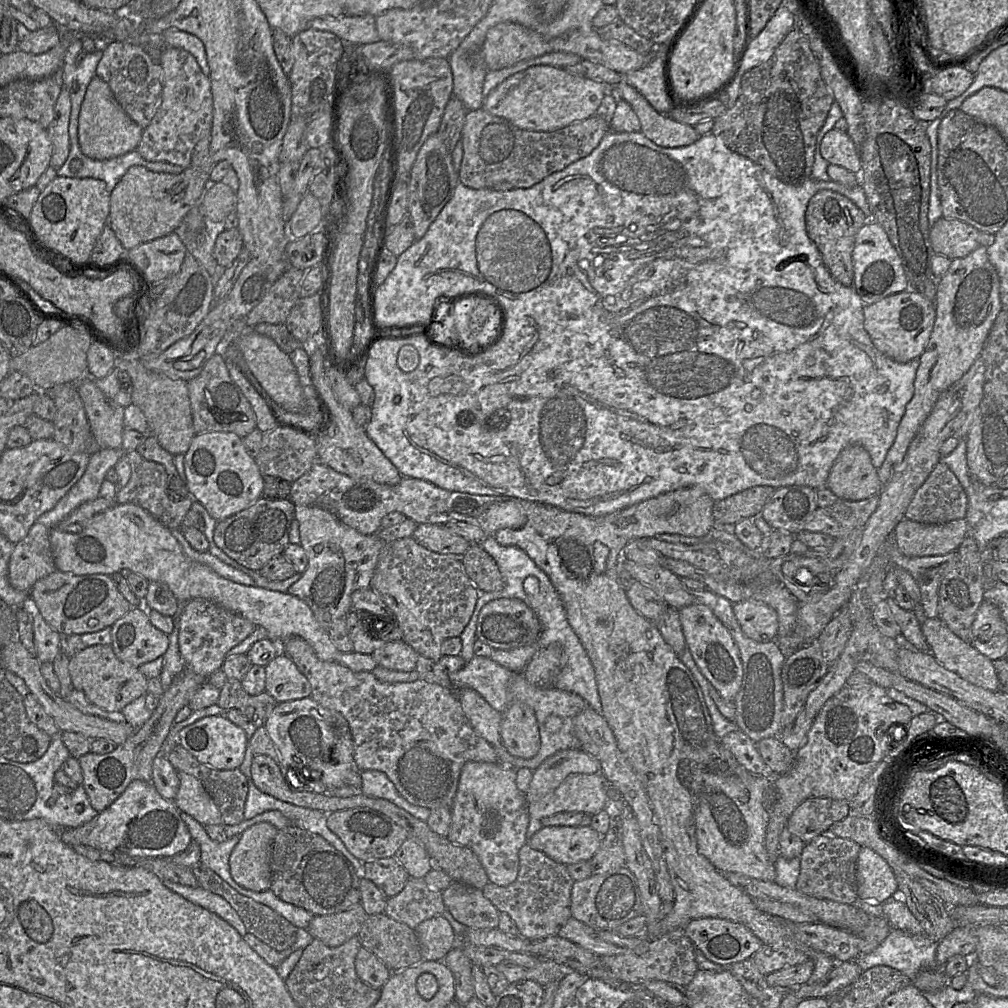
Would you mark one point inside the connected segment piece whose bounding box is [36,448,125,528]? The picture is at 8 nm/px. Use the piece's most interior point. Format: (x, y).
(92, 484)

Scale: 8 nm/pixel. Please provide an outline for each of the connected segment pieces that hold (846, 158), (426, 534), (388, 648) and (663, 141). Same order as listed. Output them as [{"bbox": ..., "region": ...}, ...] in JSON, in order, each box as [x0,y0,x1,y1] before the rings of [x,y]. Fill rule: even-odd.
[{"bbox":[820,128,860,175],"region":[[[835,128],[828,131],[820,144],[820,153],[828,163],[841,166],[856,175],[860,174],[859,149],[847,131],[840,131]]]},{"bbox":[412,524,471,557],"region":[[[418,524],[412,538],[430,551],[457,557],[462,557],[471,545],[443,524]]]},{"bbox":[372,640,419,672],"region":[[[403,640],[387,642],[372,653],[376,663],[384,668],[410,672],[415,670],[419,654]]]},{"bbox":[616,79,700,148],"region":[[[624,79],[616,86],[619,88],[622,100],[629,103],[638,116],[641,132],[656,145],[678,148],[689,146],[700,138],[693,126],[657,112],[644,96]]]}]

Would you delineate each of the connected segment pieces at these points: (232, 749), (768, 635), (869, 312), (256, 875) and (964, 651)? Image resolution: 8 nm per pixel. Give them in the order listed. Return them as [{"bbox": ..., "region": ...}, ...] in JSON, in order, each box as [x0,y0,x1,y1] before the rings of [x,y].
[{"bbox":[179,714,248,770],"region":[[[224,714],[200,718],[181,729],[179,732],[179,745],[200,763],[219,770],[232,770],[239,768],[243,762],[248,738],[245,731],[232,723]]]},{"bbox":[733,600,778,643],"region":[[[747,600],[734,604],[733,612],[748,638],[760,643],[774,641],[778,616],[772,607],[760,601]]]},{"bbox":[864,289,935,363],"region":[[[910,289],[889,295],[864,306],[864,328],[874,346],[884,355],[899,363],[920,358],[930,338],[935,317],[935,302]]]},{"bbox":[229,822,278,892],"region":[[[260,822],[240,836],[229,858],[232,878],[243,888],[255,892],[269,890],[271,885],[270,856],[278,829]]]},{"bbox":[921,618,1000,691],"region":[[[940,618],[926,619],[921,623],[921,631],[929,646],[929,652],[946,669],[976,686],[991,691],[1000,690],[1000,683],[993,666],[993,661],[981,654],[970,643],[955,635]]]}]

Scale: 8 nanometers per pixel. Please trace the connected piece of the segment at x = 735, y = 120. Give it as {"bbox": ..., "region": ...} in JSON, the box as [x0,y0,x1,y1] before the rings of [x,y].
{"bbox":[711,28,834,185],"region":[[[794,28],[767,61],[743,75],[740,95],[735,105],[714,119],[711,132],[722,139],[730,150],[762,166],[782,182],[798,185],[812,178],[816,139],[833,102],[834,97],[821,76],[820,66],[807,37]]]}

